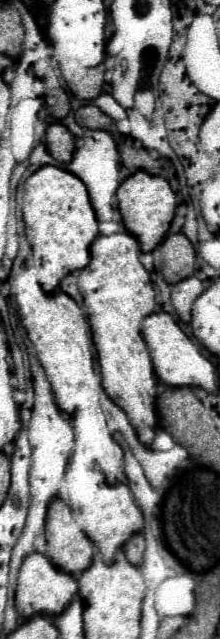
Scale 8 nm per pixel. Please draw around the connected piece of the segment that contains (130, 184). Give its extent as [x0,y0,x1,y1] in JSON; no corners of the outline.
[117,171,175,253]

